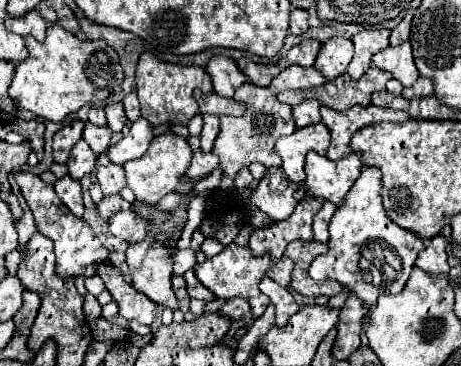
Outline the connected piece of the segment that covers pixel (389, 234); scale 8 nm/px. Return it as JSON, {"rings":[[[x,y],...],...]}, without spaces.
{"rings":[[[363,167],[345,203],[329,223],[329,251],[313,259],[309,275],[317,281],[335,279],[349,287],[363,303],[377,303],[379,295],[395,295],[405,287],[421,249],[425,249],[425,243],[417,235],[409,235],[409,231],[397,227],[385,215],[381,205],[381,171],[377,167]]]}

